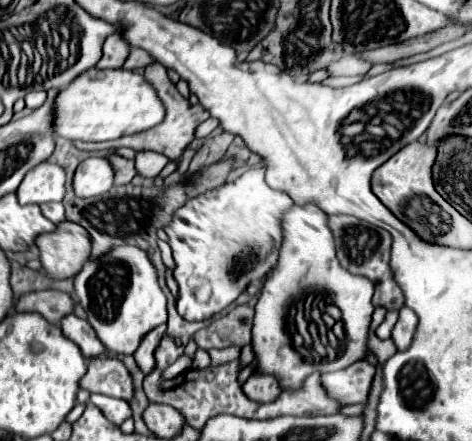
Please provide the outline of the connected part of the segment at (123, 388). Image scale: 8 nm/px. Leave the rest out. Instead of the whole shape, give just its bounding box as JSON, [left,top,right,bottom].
[79,356,133,400]

